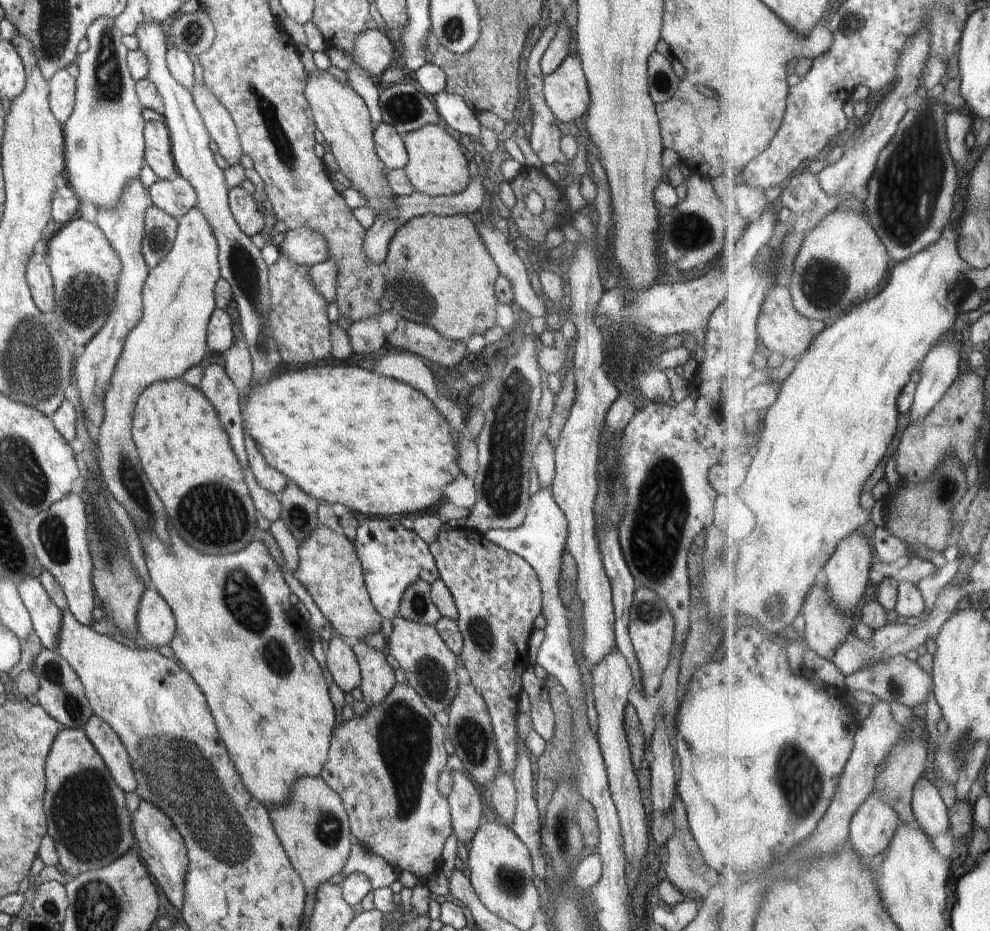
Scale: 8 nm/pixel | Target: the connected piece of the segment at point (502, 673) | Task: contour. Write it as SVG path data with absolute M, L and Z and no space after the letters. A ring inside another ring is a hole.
M442 524L437 539L429 544L434 557L439 579L450 590L457 611L457 625L463 636L460 658L471 678L471 683L486 705L498 751L499 772L513 776L517 765L517 698L523 690L521 678L530 666L528 640L534 630L535 618L541 614L541 586L536 571L519 554L504 550L477 533L467 529L453 529Z

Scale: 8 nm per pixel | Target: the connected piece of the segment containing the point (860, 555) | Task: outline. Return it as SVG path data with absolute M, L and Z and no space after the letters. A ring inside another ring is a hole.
M858 531L838 545L837 553L825 566L822 579L826 582L835 603L844 614L851 616L856 606L860 604L860 600L862 600L862 596L870 584L874 564L872 544L864 533Z

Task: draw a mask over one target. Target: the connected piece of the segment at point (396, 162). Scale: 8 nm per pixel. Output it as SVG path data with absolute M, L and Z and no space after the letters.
M380 122L374 131L375 149L384 166L402 170L408 164L409 156L401 134L392 125Z

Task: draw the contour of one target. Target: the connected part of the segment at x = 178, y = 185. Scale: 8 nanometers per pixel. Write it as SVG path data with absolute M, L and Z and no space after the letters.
M182 176L174 180L159 179L147 189L147 193L153 206L157 206L176 220L197 206L196 191Z

